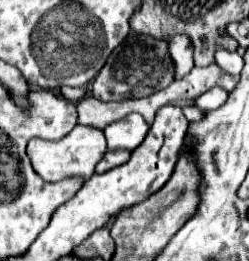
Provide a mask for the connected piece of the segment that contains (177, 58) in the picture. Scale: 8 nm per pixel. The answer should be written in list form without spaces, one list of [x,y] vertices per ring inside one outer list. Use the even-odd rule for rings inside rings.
[[[174,34],[174,38],[168,40],[170,40],[170,56],[176,64],[176,80],[182,80],[194,68],[192,58],[194,48],[190,46],[190,38],[186,38],[186,34]]]

